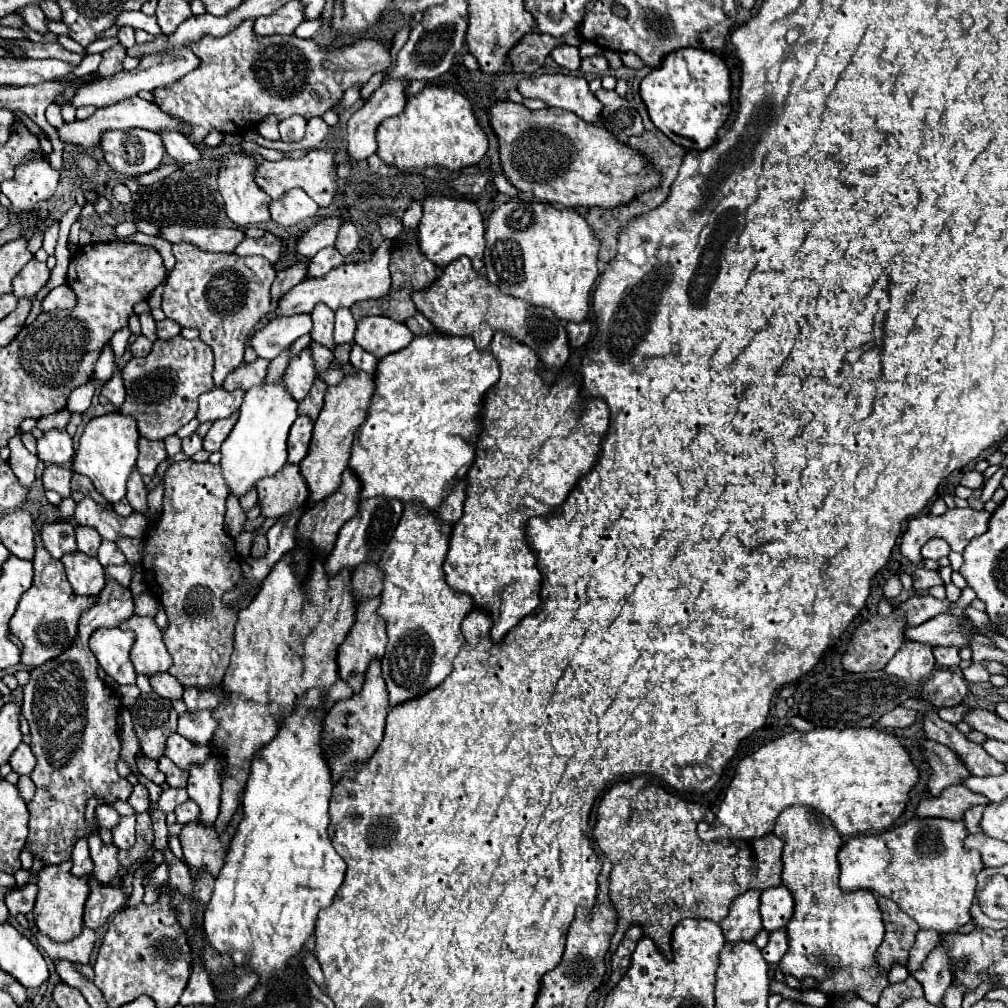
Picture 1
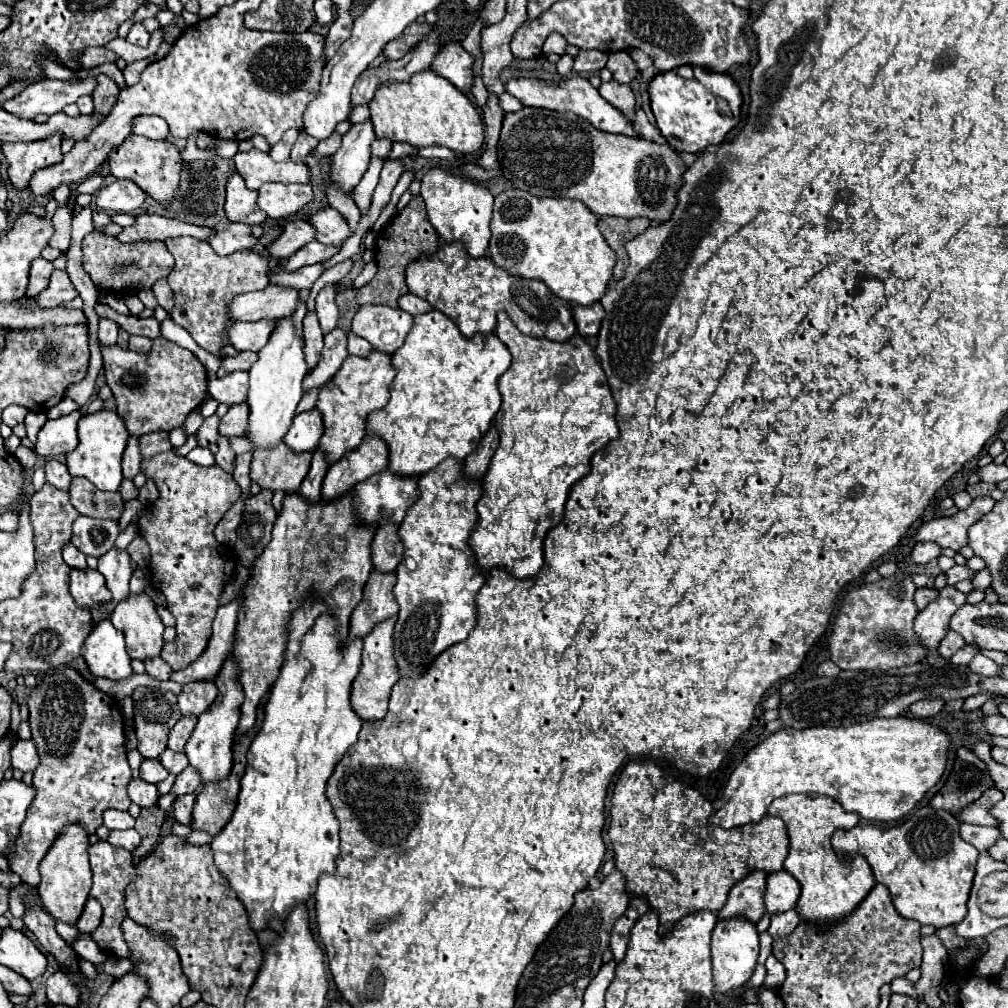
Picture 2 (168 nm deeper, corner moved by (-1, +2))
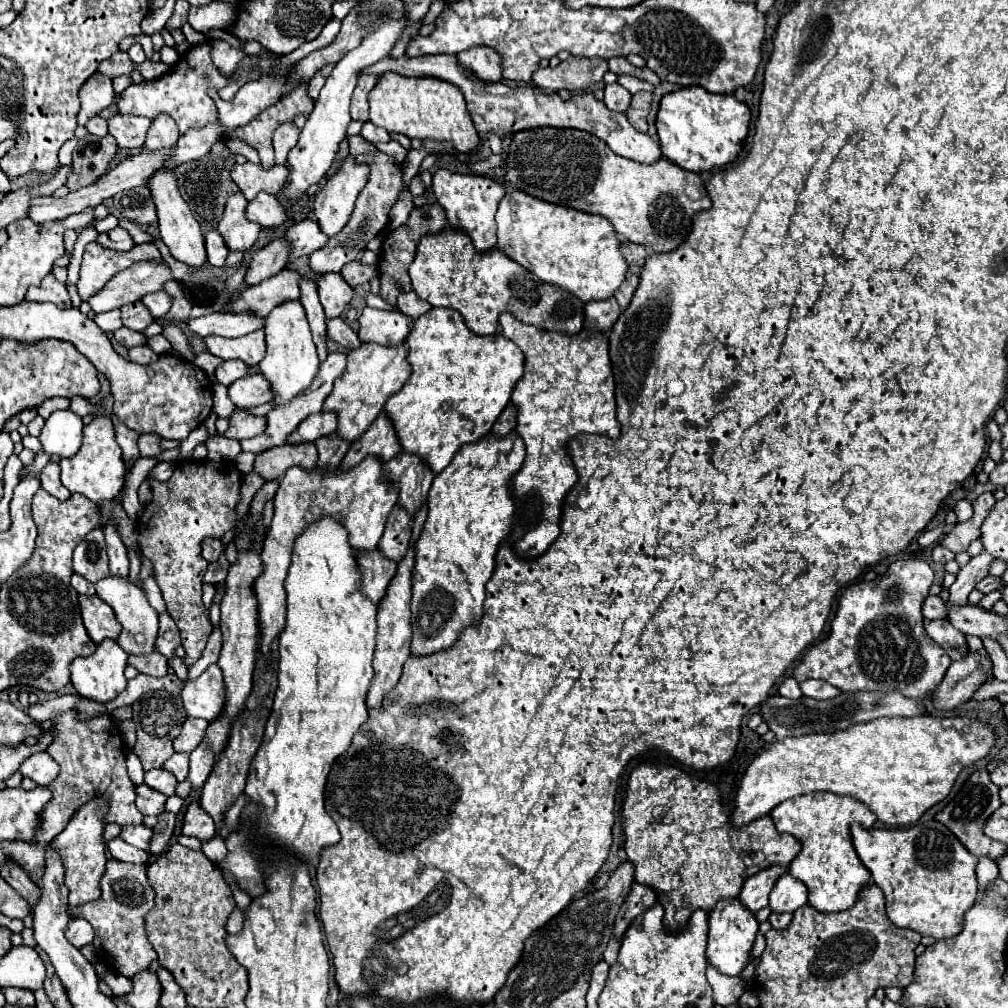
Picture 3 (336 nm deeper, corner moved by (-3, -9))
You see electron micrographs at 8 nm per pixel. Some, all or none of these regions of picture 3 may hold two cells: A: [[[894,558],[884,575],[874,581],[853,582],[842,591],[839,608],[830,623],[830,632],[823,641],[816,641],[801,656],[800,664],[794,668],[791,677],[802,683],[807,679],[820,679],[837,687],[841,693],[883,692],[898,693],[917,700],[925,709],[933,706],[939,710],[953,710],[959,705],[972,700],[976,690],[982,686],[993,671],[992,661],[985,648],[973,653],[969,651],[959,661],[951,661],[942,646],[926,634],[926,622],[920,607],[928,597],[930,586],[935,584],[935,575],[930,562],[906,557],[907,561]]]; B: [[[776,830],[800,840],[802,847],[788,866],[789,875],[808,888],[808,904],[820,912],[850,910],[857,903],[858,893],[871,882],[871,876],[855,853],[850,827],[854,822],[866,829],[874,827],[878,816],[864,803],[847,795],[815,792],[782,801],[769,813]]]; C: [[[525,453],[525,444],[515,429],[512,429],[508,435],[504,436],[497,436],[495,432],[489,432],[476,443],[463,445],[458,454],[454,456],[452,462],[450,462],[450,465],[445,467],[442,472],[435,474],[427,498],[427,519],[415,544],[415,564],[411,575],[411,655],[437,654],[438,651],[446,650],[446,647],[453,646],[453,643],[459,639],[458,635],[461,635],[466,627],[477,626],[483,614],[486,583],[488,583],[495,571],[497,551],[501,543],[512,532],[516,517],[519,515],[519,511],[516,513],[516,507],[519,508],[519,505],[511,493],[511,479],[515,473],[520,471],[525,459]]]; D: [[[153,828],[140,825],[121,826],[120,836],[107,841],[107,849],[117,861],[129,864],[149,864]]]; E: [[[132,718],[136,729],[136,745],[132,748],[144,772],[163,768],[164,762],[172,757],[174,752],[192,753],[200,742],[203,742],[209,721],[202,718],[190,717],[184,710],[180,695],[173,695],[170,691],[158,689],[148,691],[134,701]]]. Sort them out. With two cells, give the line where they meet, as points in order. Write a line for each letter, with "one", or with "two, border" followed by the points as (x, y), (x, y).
A: two, border (952, 661), (945, 670), (934, 692), (933, 705)
B: one
C: one
D: two, border (119, 836), (130, 845), (148, 852)
E: two, border (189, 716), (182, 723), (180, 732), (173, 739), (172, 743), (175, 751)

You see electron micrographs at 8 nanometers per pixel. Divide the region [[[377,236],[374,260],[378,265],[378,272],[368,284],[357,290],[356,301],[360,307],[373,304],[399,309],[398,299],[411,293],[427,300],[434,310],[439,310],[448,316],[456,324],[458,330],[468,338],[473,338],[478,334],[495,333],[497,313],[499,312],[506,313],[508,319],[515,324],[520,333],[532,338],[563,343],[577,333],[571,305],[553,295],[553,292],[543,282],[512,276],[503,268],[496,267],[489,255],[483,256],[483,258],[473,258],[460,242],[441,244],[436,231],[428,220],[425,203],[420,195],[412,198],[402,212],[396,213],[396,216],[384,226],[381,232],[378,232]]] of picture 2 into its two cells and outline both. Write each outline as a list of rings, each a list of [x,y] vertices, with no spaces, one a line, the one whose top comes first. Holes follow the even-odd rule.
[[[419,195],[412,198],[404,210],[396,213],[396,216],[384,226],[381,232],[378,232],[377,236],[374,260],[378,265],[378,272],[368,284],[357,290],[356,301],[360,307],[373,304],[399,309],[398,299],[409,294],[405,282],[406,268],[415,260],[433,256],[441,246],[436,231],[428,220],[422,197]]]
[[[460,242],[441,244],[433,256],[412,262],[406,268],[405,282],[409,293],[427,300],[434,310],[439,310],[439,312],[448,316],[456,324],[458,330],[468,338],[473,338],[473,336],[478,334],[495,333],[497,313],[499,312],[506,313],[508,319],[515,324],[520,333],[532,338],[563,343],[577,333],[571,305],[565,300],[561,300],[560,297],[553,295],[553,292],[543,282],[512,276],[504,271],[503,268],[496,267],[489,255],[483,256],[483,258],[473,258],[466,252],[464,245],[461,245]]]

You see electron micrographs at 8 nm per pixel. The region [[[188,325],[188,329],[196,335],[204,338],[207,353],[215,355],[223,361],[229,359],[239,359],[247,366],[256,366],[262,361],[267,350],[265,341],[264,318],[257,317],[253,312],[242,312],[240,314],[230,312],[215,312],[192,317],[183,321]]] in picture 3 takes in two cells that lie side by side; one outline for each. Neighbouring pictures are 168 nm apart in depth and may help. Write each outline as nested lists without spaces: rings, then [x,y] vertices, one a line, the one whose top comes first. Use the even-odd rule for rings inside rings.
[[[215,312],[201,317],[184,319],[183,322],[188,325],[188,329],[192,333],[201,338],[209,336],[236,338],[264,328],[264,318],[257,317],[253,312],[240,314]]]
[[[263,329],[236,338],[209,336],[204,338],[204,343],[208,349],[207,353],[211,353],[223,361],[239,359],[247,363],[248,367],[258,365],[267,350]]]

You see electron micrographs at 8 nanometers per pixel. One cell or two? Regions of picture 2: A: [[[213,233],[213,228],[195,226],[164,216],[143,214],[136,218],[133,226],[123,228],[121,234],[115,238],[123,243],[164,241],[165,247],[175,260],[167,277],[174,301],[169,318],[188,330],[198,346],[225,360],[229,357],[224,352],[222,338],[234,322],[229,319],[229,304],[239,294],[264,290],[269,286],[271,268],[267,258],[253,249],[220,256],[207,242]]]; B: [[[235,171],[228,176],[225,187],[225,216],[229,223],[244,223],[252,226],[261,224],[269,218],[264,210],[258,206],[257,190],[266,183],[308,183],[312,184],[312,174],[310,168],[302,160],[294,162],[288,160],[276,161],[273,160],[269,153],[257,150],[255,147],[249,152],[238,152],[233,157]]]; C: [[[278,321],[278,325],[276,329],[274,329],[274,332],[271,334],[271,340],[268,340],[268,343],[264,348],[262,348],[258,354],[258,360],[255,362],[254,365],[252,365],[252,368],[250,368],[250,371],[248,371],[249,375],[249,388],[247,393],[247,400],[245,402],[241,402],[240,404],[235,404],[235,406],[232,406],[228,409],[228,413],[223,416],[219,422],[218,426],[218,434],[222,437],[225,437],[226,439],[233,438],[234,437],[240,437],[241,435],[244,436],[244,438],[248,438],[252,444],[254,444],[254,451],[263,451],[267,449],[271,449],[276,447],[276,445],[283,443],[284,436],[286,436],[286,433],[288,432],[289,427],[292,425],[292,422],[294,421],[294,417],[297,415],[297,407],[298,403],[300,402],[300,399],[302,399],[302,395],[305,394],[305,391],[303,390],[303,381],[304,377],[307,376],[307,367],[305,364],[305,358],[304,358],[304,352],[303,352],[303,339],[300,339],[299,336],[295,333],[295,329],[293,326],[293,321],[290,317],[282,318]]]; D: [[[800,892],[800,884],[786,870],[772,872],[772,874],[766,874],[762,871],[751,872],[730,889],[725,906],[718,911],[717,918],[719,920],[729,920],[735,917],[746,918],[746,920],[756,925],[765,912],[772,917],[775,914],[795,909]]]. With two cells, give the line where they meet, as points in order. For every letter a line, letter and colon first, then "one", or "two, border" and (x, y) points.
A: two, border (164, 241), (168, 237), (180, 235), (190, 235), (206, 241)
B: two, border (235, 171), (241, 176), (247, 187), (256, 191)
C: two, border (246, 401), (248, 415), (247, 425), (243, 434)
D: two, border (767, 874), (763, 893), (763, 904), (766, 911)

